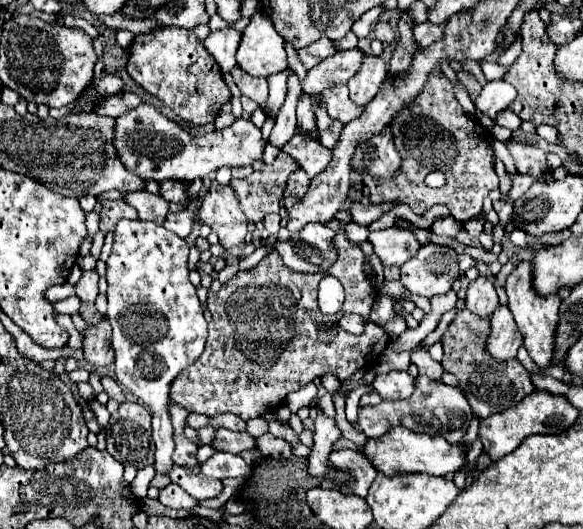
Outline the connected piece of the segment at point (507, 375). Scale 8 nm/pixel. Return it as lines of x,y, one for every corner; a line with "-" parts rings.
459,310
455,320
447,326
447,332
441,338
443,344
443,368
445,372
457,376
461,390
465,392
473,412
481,418
487,418
495,412
501,412
509,406
515,406
525,398
529,392
535,390
529,372
525,366
513,358
507,362
495,362
493,356
485,350
485,344
489,340
489,330
491,330
491,320
479,318
471,310

